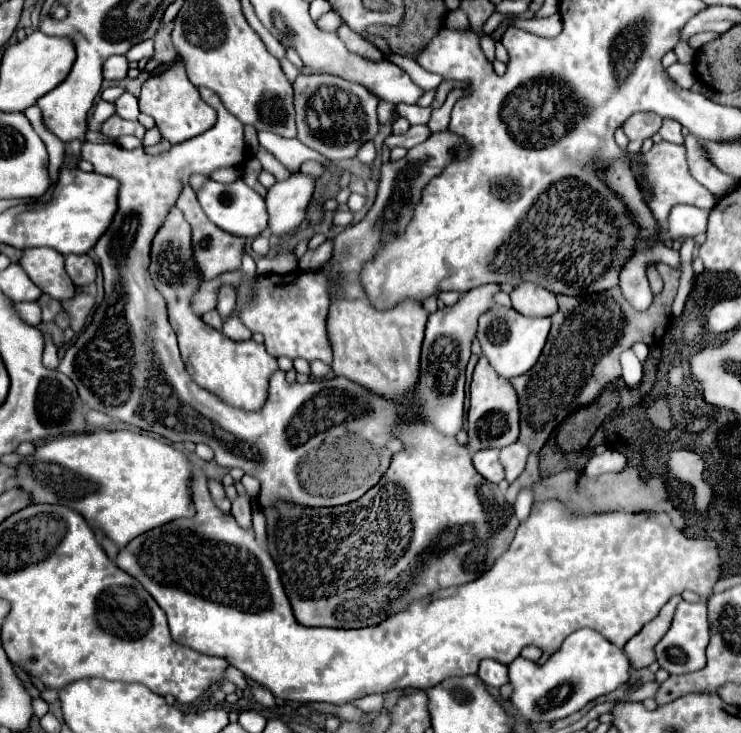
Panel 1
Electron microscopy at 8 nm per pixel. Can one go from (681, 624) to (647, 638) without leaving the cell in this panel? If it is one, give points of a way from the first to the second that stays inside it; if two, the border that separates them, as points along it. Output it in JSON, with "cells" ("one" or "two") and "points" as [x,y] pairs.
{"cells":"two","points":[[656,661],[656,645],[662,640],[662,637],[664,637],[664,635],[668,632],[676,607],[683,600]]}

